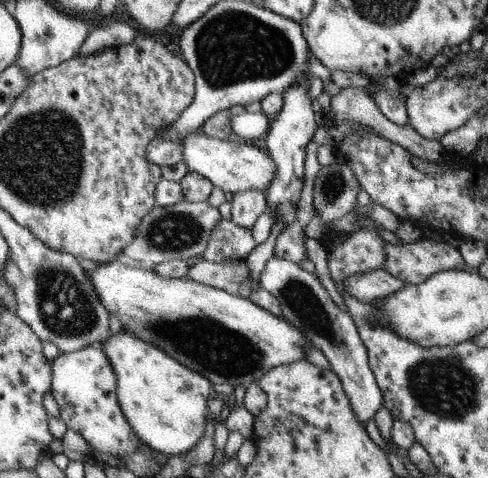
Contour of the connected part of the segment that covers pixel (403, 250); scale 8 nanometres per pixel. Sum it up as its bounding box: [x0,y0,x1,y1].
[382,236,468,285]

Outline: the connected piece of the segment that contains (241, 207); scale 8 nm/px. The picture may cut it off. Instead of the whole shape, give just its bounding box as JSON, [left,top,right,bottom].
[231,191,267,230]

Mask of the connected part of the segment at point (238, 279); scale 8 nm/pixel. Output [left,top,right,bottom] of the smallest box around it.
[186,260,250,290]

